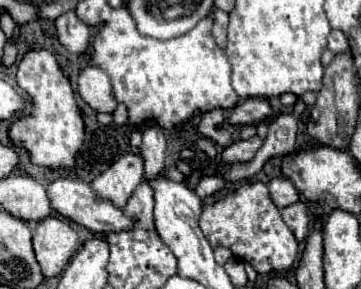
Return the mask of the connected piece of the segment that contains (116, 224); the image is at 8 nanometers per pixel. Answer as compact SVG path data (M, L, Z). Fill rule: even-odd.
M53 179L47 181L47 195L49 195L49 203L55 211L59 211L63 217L81 223L83 227L95 231L95 233L107 233L107 231L123 231L123 229L131 229L133 221L127 219L121 209L113 207L109 201L95 201L95 193L91 191L91 187L87 183L75 181L75 179Z

